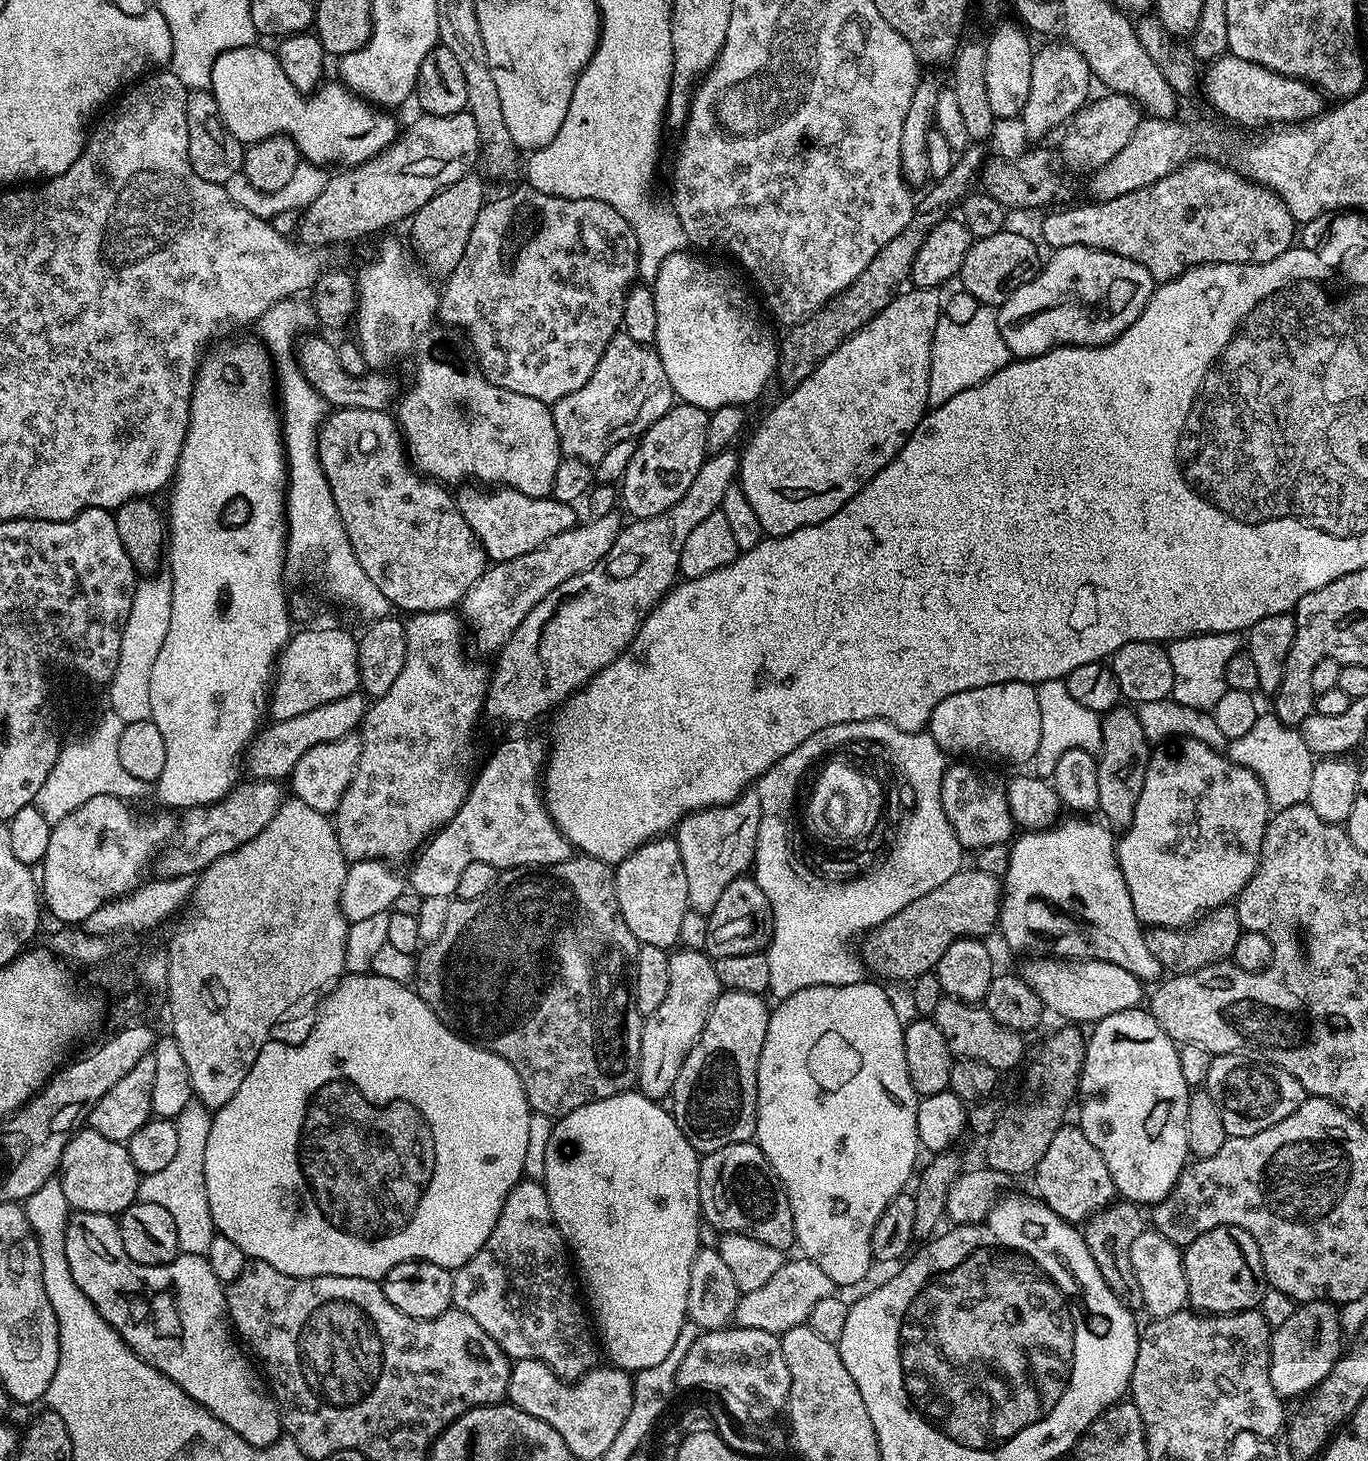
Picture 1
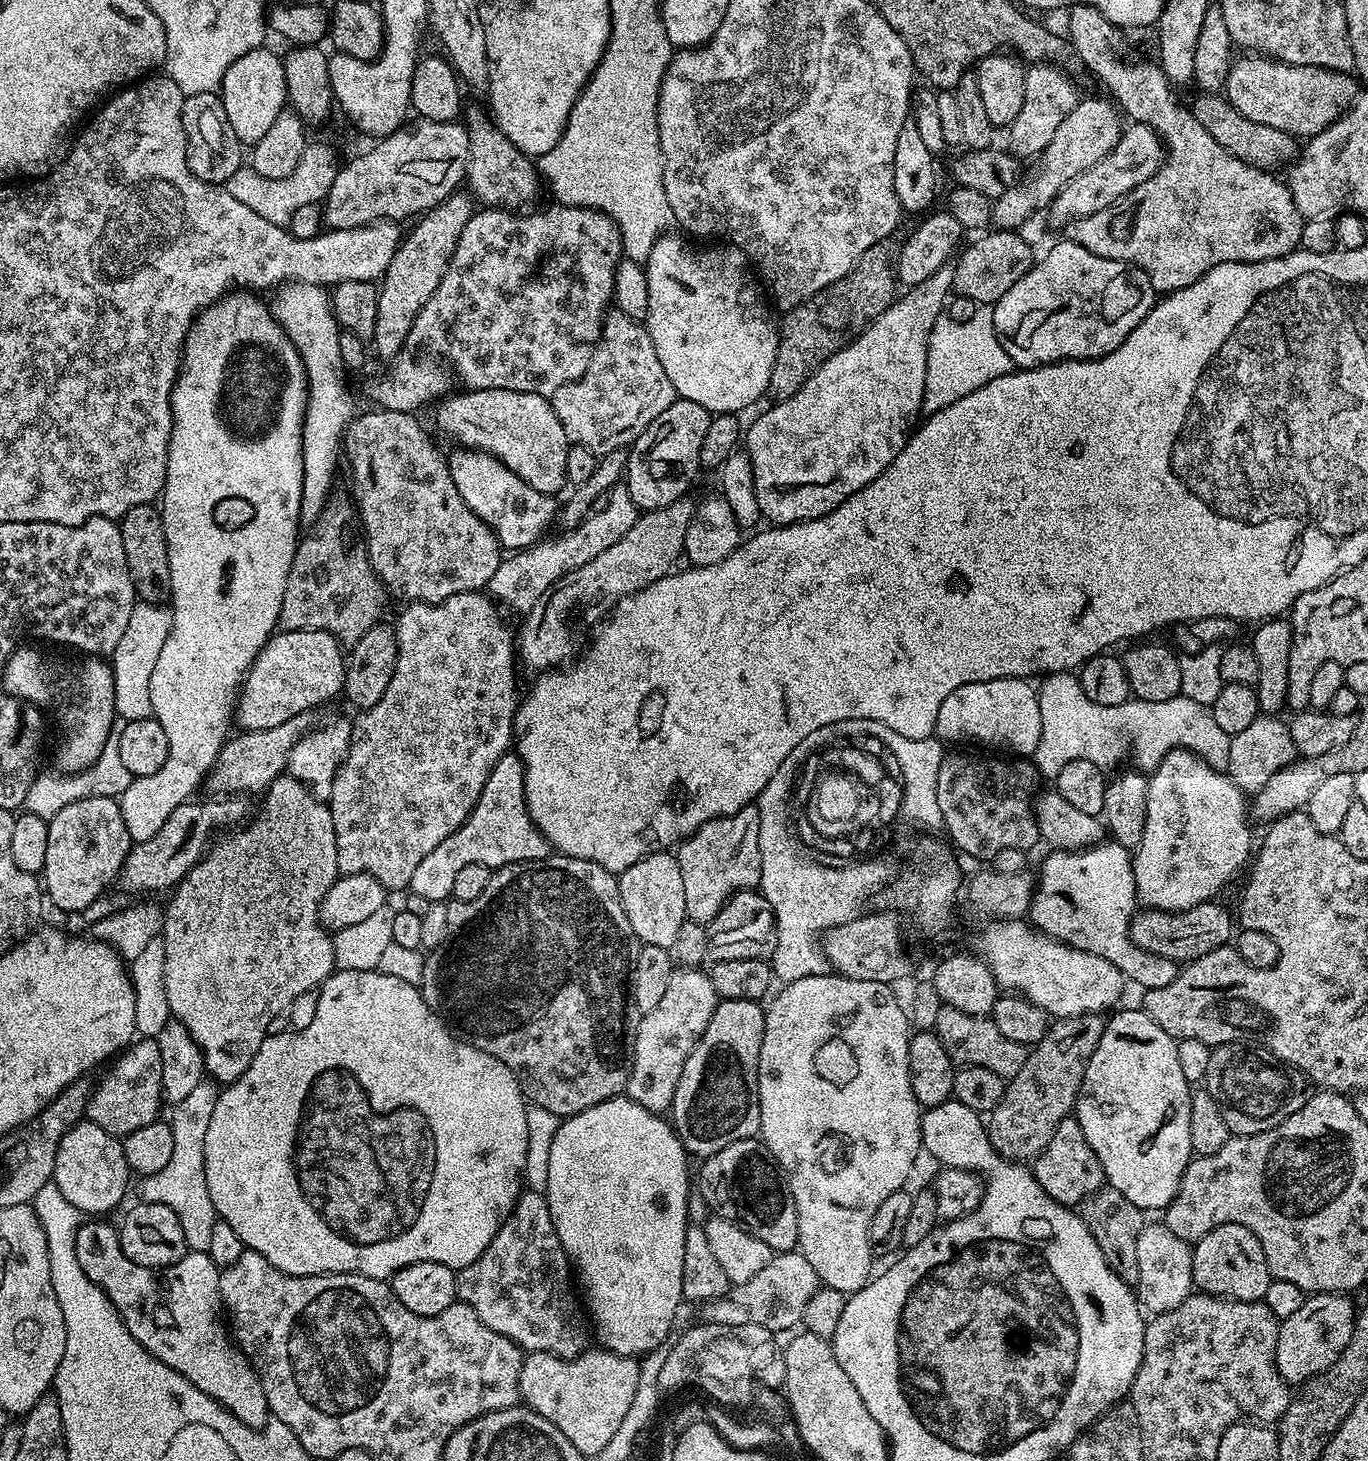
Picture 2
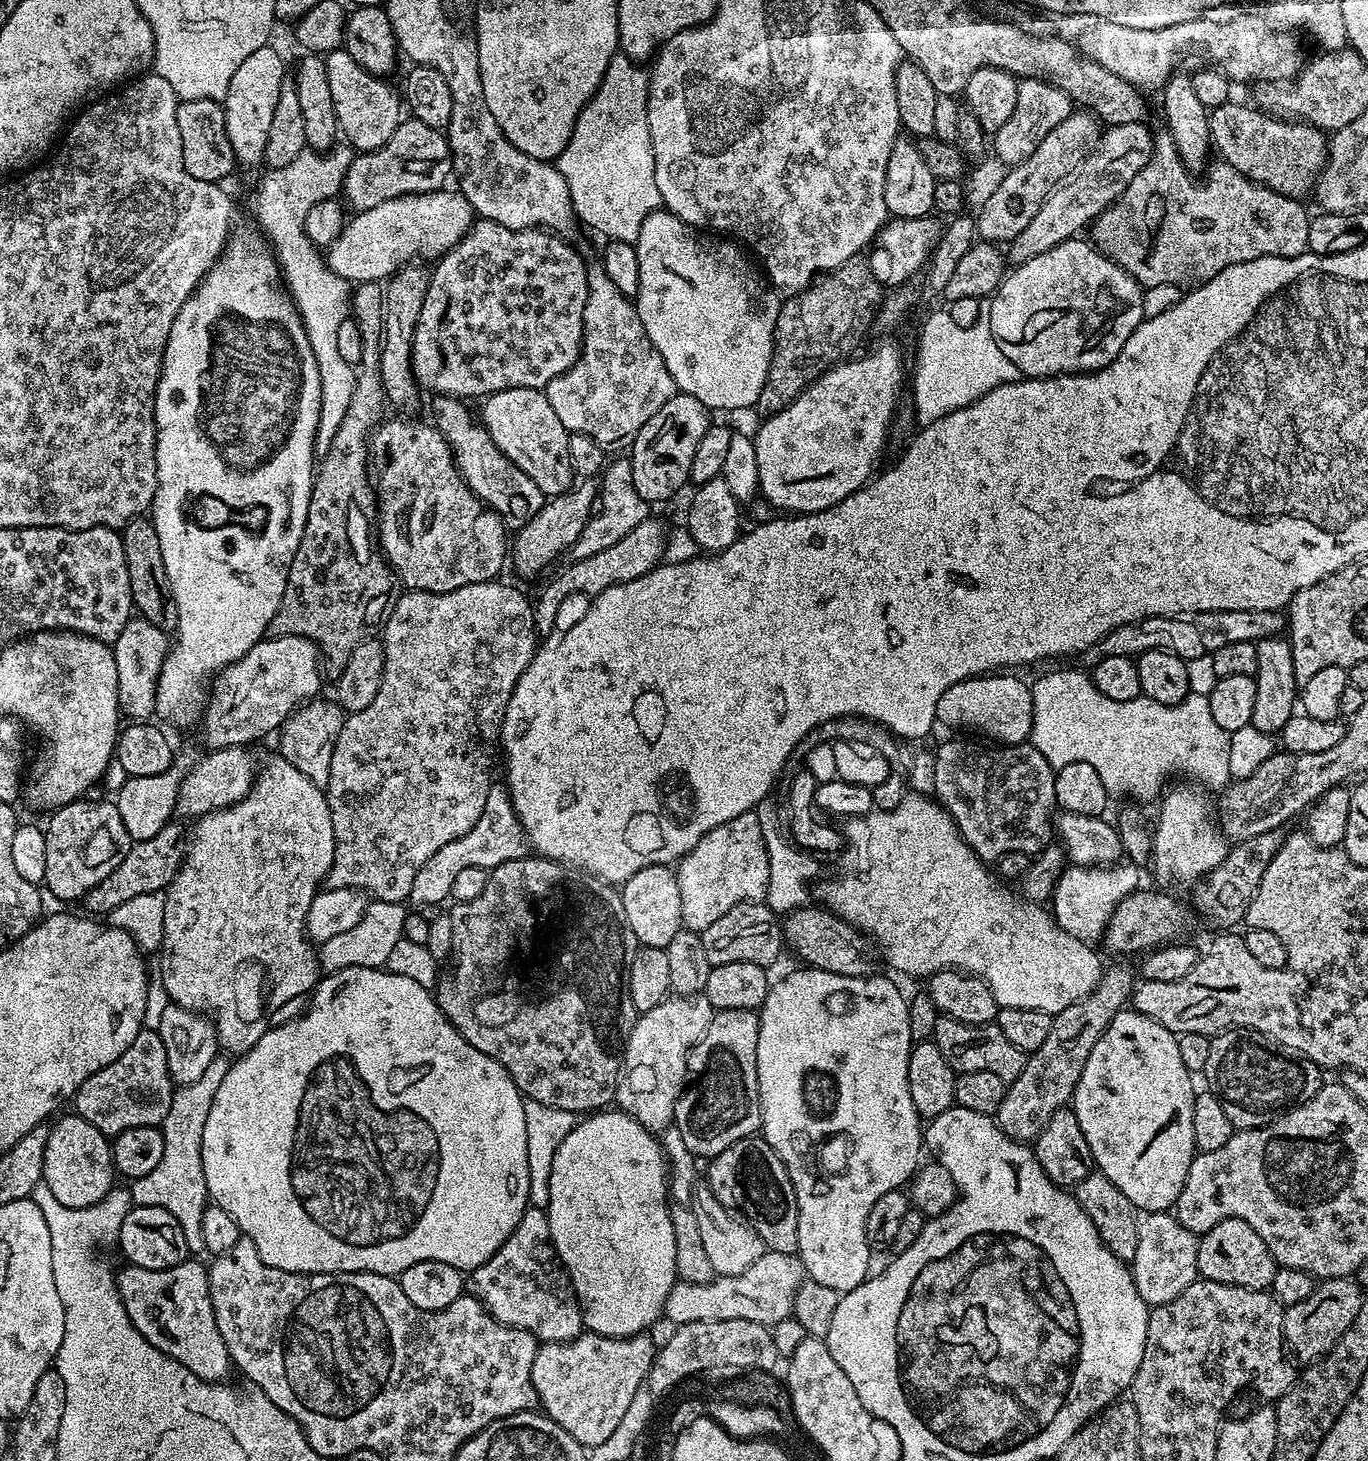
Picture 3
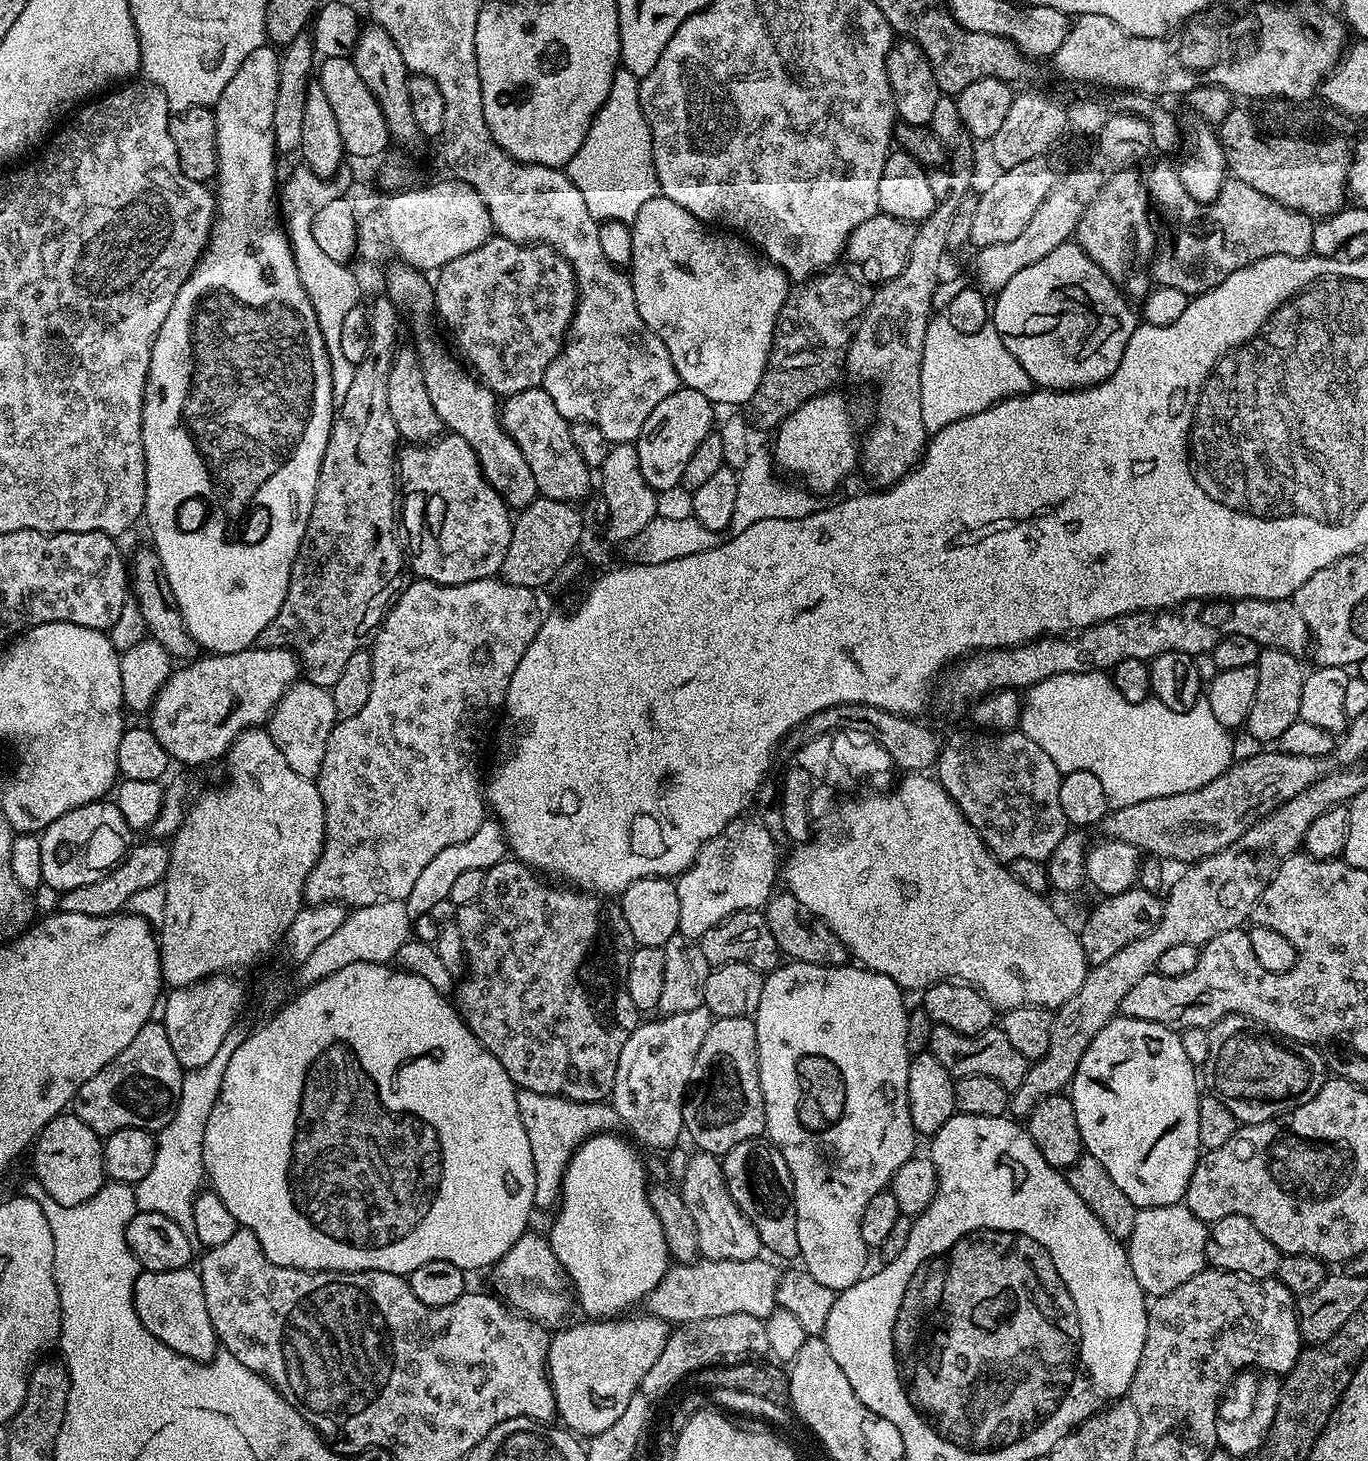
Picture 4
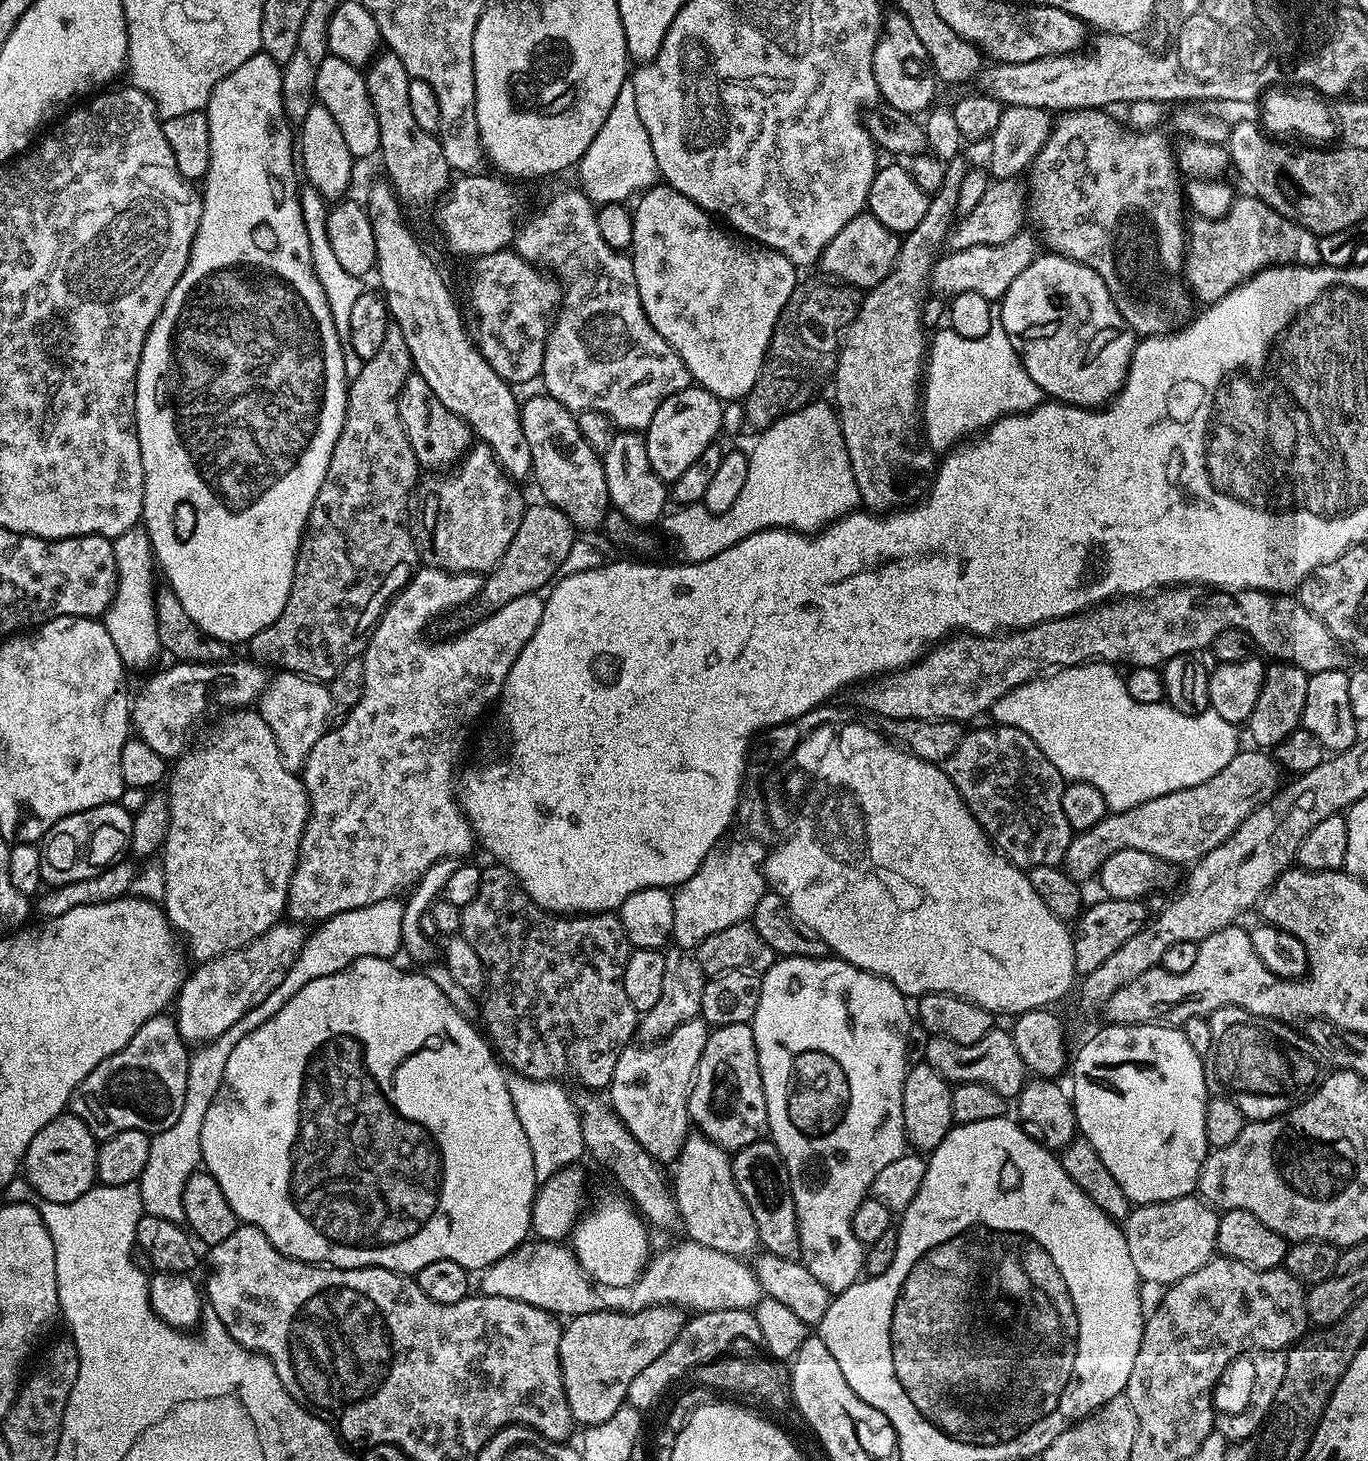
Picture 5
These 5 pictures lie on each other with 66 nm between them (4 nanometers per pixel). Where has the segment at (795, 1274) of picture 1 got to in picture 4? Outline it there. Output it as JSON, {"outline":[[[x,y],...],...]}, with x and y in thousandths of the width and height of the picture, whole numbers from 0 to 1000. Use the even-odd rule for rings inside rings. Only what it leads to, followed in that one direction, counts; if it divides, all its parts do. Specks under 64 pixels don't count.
{"outline":[[[510,861],[505,864],[494,864],[478,880],[472,890],[473,897],[488,903],[489,907],[496,908],[510,905],[513,902],[528,902],[531,899],[548,899],[558,903],[569,895],[567,877],[569,868],[561,865],[558,861],[551,862],[516,862]]]}

